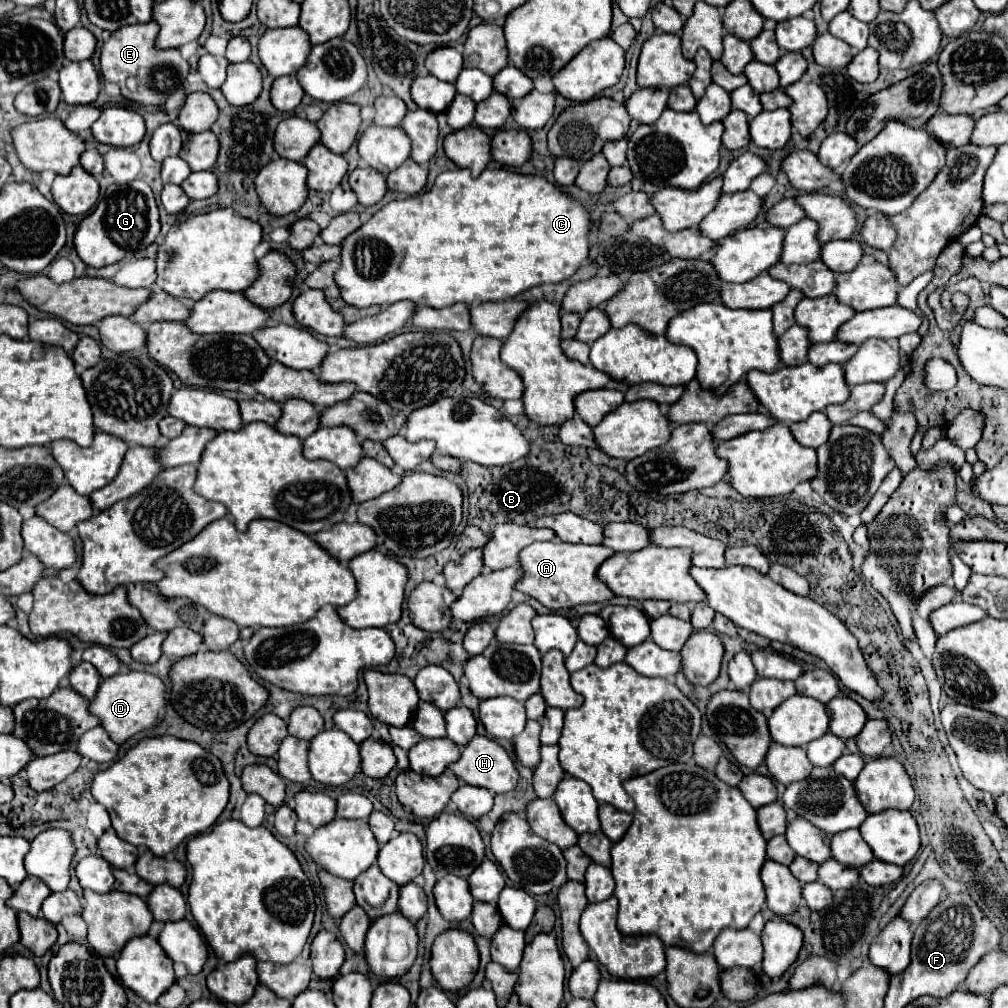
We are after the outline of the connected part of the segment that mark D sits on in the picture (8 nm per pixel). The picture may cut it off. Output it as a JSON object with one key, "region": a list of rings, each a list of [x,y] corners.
{"region":[[[125,671],[101,681],[97,695],[89,703],[89,713],[101,721],[101,727],[115,743],[127,741],[131,735],[151,729],[165,715],[165,685],[159,677],[143,671]]]}

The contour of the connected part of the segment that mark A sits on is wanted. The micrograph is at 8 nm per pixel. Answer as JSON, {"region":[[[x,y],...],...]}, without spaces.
{"region":[[[563,541],[533,543],[519,553],[519,567],[523,571],[515,589],[537,599],[541,605],[557,611],[571,609],[581,603],[601,603],[613,597],[613,593],[597,579],[597,567],[609,559],[615,551],[603,545],[571,545]]]}

